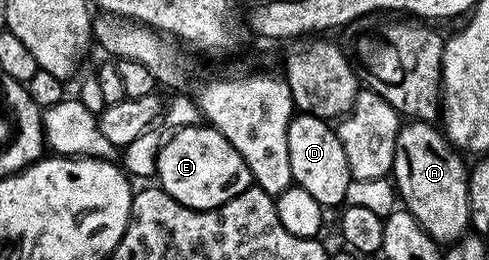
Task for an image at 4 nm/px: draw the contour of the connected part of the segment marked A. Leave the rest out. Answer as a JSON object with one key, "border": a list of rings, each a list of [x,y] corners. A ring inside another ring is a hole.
{"border":[[[408,122],[396,139],[396,153],[392,163],[391,179],[403,207],[412,213],[421,226],[437,242],[455,242],[469,231],[468,222],[468,168],[460,162],[461,153],[446,139],[439,127],[428,122]]]}

